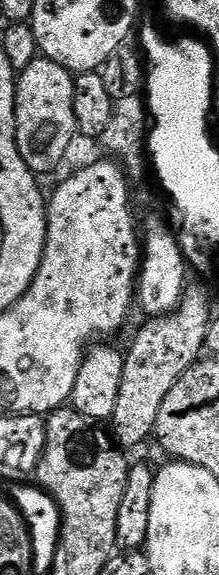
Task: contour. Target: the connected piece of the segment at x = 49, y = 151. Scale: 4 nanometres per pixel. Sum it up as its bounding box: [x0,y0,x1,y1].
[16,56,77,176]

